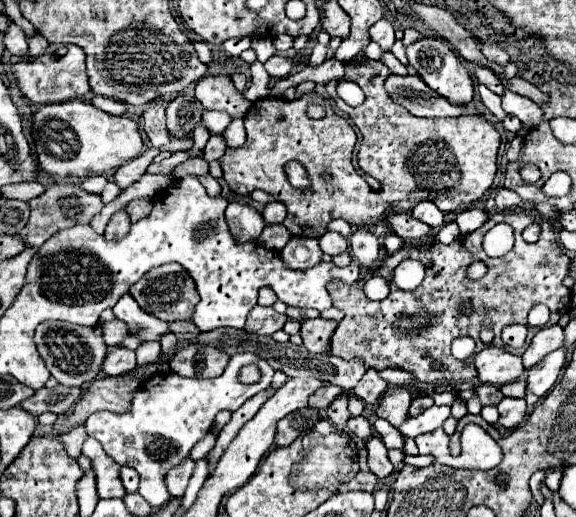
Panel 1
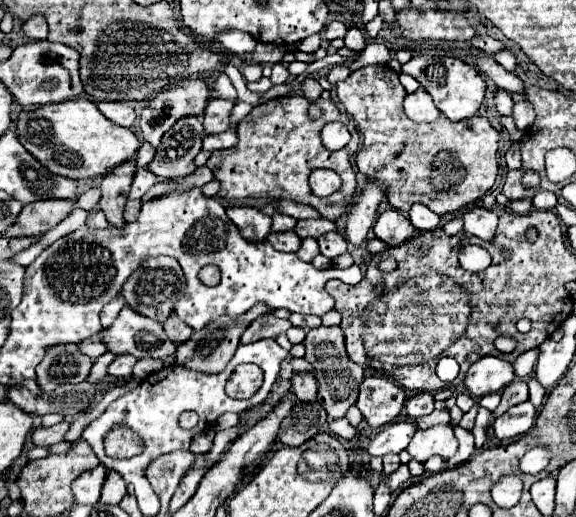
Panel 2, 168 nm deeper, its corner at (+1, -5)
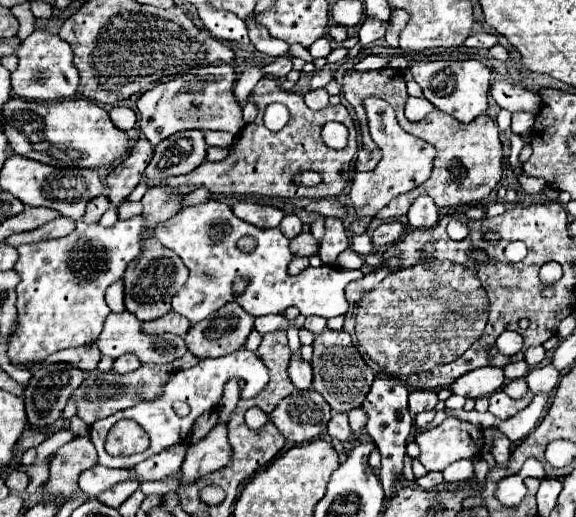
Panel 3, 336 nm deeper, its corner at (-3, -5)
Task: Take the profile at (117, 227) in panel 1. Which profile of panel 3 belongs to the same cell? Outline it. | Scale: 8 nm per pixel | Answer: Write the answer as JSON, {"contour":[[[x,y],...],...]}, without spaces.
{"contour":[[[140,136],[136,144],[132,146],[130,154],[122,164],[118,164],[106,178],[106,188],[108,188],[108,200],[112,206],[120,206],[126,196],[140,184],[144,170],[152,158],[152,144]]]}

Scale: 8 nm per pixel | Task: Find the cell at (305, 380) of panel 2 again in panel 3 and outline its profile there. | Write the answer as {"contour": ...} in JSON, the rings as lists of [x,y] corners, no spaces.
{"contour":[[[296,350],[292,354],[290,364],[288,364],[288,374],[290,374],[292,384],[298,390],[308,390],[312,386],[312,366],[310,366],[310,362],[300,358],[300,350]]]}

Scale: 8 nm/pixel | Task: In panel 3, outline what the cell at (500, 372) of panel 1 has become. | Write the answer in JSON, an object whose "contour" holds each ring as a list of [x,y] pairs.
{"contour":[[[478,368],[466,372],[462,378],[450,384],[450,390],[464,398],[482,398],[504,386],[504,370],[502,368]]]}

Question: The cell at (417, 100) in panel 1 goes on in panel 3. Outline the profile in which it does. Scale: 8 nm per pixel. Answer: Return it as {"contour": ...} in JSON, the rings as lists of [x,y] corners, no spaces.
{"contour":[[[408,98],[406,100],[406,106],[404,106],[404,112],[406,112],[406,118],[410,122],[418,122],[422,120],[428,112],[432,112],[434,106],[426,100],[426,98]]]}

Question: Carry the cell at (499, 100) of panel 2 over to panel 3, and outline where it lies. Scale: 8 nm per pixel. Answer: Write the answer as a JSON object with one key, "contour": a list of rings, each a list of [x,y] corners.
{"contour":[[[514,112],[512,114],[512,134],[526,134],[526,132],[532,132],[532,126],[534,126],[534,118],[536,114],[534,112]]]}

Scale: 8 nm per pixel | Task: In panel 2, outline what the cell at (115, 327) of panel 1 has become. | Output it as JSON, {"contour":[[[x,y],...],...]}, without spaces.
{"contour":[[[102,332],[100,334],[94,334],[92,338],[88,338],[88,340],[82,340],[78,346],[80,346],[80,350],[84,352],[84,354],[88,354],[90,358],[100,358],[104,352],[106,352],[106,344],[102,342]]]}

